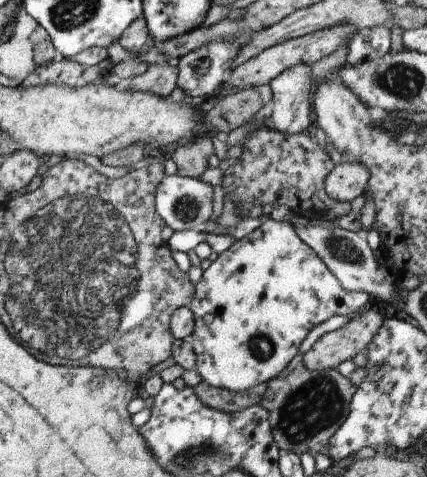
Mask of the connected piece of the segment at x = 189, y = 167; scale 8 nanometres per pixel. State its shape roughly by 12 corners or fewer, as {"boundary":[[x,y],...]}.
{"boundary":[[210,135],[182,144],[171,155],[178,174],[199,177],[214,154]]}

